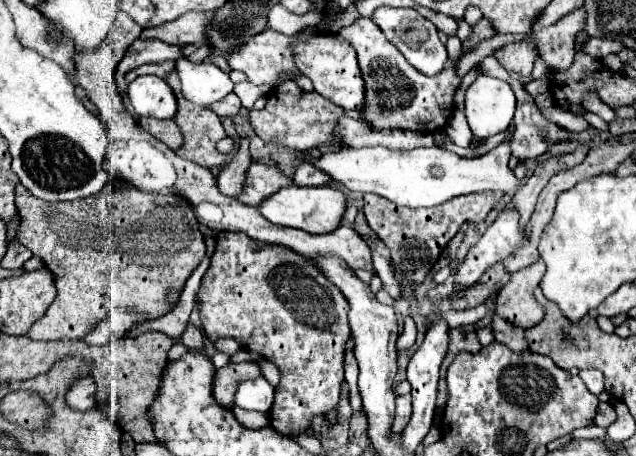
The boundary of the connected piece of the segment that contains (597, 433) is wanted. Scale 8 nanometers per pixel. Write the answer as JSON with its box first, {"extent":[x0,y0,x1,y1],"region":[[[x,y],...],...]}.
{"extent":[571,426,607,439],"region":[[[588,426],[575,429],[571,436],[573,439],[605,439],[607,437],[607,431],[604,428],[598,426]]]}

